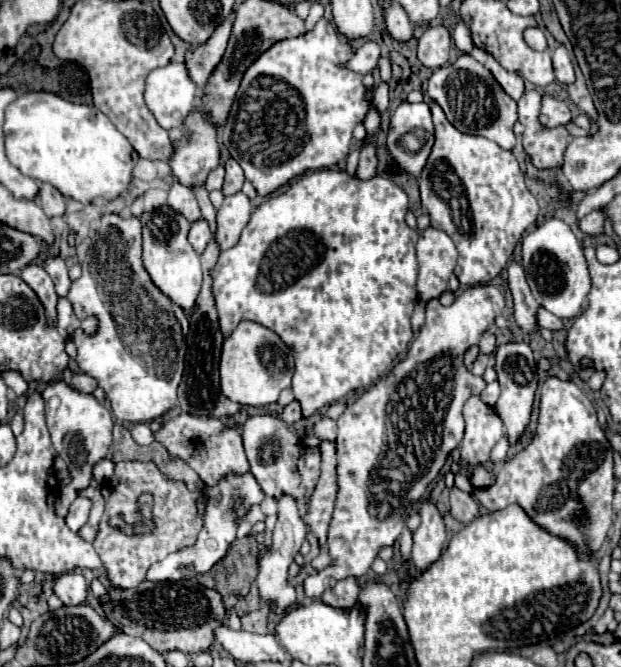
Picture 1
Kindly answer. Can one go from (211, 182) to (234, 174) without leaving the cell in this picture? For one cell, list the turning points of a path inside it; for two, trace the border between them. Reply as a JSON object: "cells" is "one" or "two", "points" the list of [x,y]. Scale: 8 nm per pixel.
{"cells":"two","points":[[221,190],[225,177],[224,166]]}

